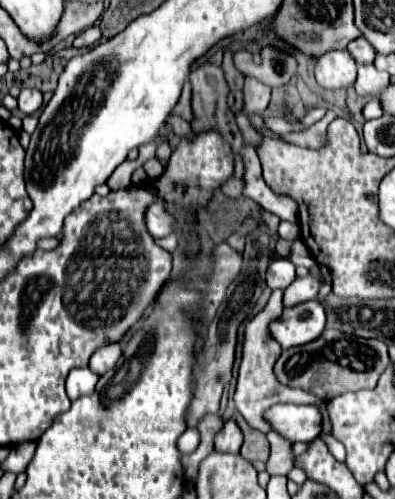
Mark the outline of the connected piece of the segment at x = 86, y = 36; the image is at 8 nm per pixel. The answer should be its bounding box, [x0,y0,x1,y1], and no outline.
[73,24,101,48]

